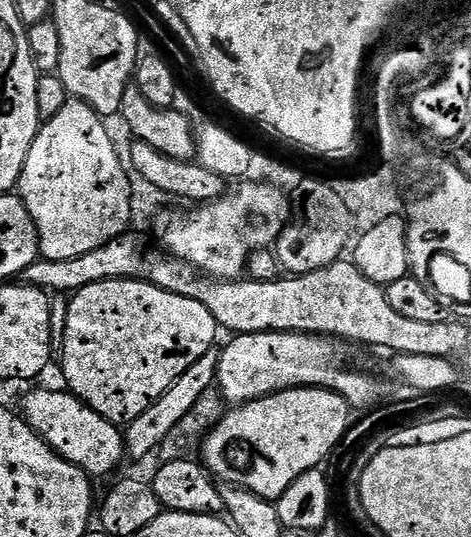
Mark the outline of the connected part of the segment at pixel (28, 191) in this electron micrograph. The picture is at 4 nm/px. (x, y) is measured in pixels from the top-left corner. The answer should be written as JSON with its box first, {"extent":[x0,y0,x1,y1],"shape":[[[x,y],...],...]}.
{"extent":[19,99,134,261],"shape":[[[71,99],[63,111],[59,111],[59,115],[42,124],[35,143],[31,143],[27,163],[21,172],[19,196],[35,223],[41,257],[46,261],[79,259],[79,255],[87,255],[87,251],[95,251],[95,247],[103,247],[111,239],[126,232],[130,228],[129,221],[134,220],[129,174],[123,164],[122,154],[111,145],[101,114],[87,102],[76,99]]]}

